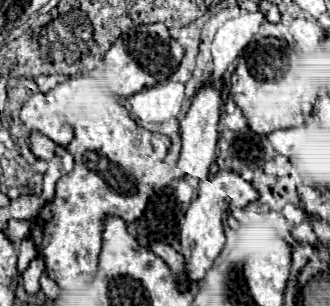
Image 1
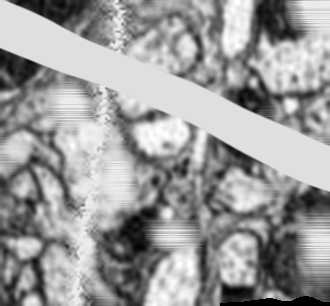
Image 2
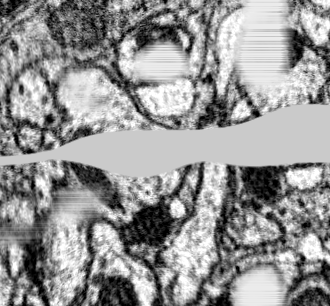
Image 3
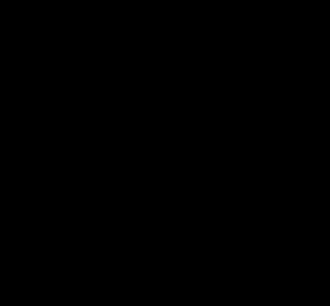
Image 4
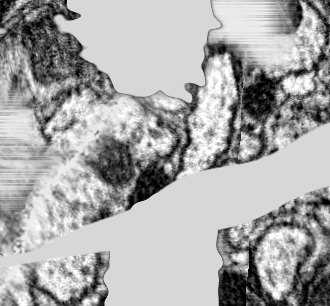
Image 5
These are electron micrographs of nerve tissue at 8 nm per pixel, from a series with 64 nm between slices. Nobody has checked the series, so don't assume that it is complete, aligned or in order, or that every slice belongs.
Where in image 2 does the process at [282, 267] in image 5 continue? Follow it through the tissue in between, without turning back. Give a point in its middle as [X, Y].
[234, 262]

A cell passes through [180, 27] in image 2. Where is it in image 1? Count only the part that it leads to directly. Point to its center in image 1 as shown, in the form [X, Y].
[145, 56]

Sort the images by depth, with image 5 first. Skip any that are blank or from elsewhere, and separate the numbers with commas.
5, 1, 3, 2

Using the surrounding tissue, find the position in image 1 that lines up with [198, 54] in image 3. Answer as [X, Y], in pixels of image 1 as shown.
[189, 65]

